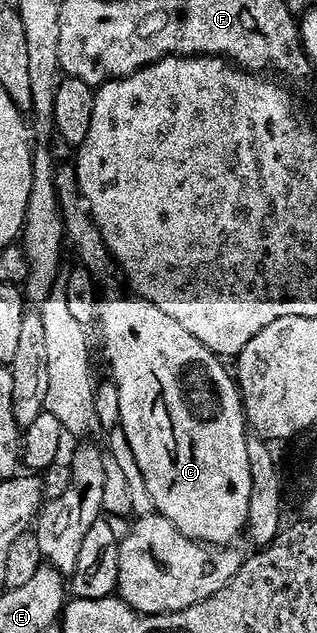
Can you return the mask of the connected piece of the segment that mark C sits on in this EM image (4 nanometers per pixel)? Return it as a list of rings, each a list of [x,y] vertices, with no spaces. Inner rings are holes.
[[[127,297],[128,299],[112,299],[108,304],[101,306],[98,311],[98,328],[104,334],[104,351],[112,362],[112,375],[118,398],[121,402],[121,419],[119,426],[126,433],[126,441],[130,441],[130,449],[134,449],[134,461],[138,461],[138,469],[142,469],[142,477],[146,481],[146,489],[152,498],[152,506],[157,512],[170,520],[188,539],[194,539],[197,543],[209,545],[232,545],[236,538],[245,534],[248,526],[248,514],[250,513],[250,491],[252,478],[250,477],[250,453],[248,441],[250,428],[244,413],[244,400],[241,396],[237,380],[223,367],[221,356],[206,349],[194,333],[186,333],[178,321],[170,313],[162,313],[150,301]]]

